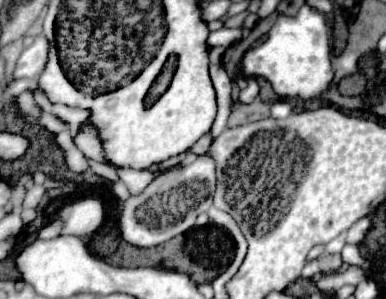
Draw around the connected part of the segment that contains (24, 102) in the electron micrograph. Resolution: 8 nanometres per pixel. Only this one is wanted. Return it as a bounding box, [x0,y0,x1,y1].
[17,93,41,119]

